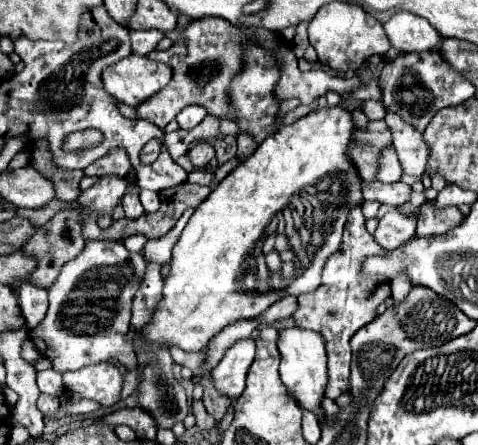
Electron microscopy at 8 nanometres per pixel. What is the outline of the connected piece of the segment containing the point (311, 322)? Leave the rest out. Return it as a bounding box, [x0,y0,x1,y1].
[294,206,390,400]

